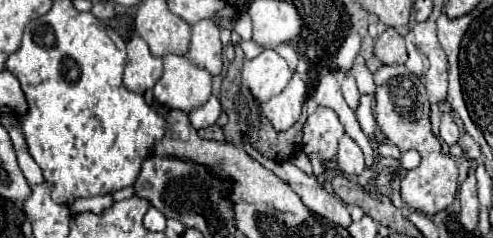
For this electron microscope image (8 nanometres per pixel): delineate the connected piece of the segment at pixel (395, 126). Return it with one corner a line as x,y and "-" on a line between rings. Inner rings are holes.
380,66
374,74
376,82
376,122
382,134
398,146
400,152
416,150
422,156
418,168
408,170
400,178
400,196
416,212
426,216
438,214
448,208
458,194
458,166
450,154
442,152
442,142
432,134
430,102
422,80
408,72
406,66

